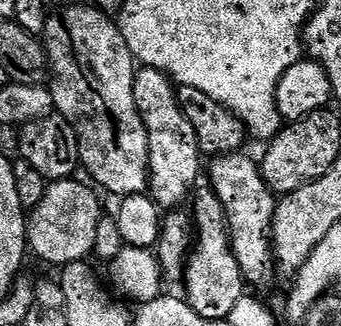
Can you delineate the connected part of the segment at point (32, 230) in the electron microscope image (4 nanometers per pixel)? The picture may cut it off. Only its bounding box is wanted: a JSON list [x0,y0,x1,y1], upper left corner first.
[25,178,103,267]

